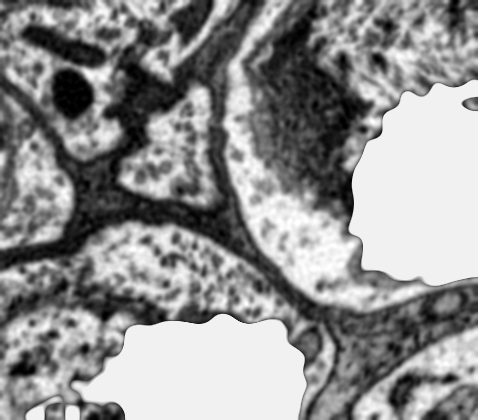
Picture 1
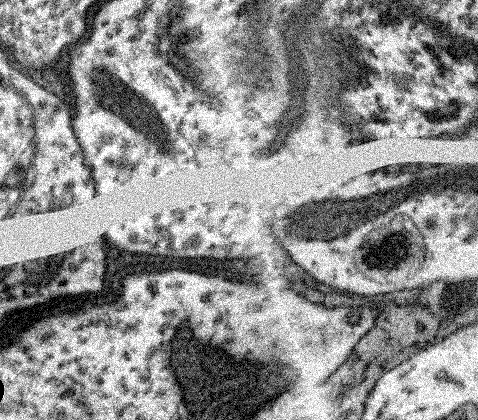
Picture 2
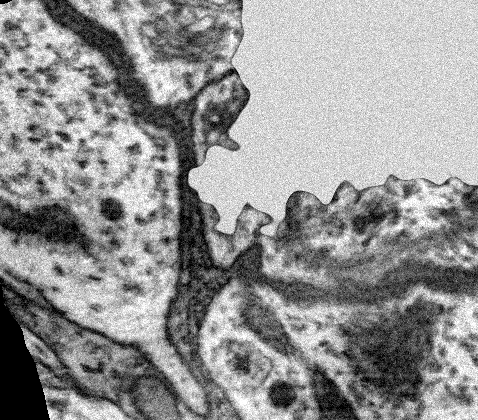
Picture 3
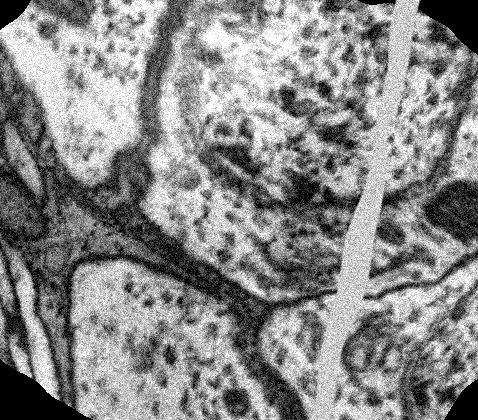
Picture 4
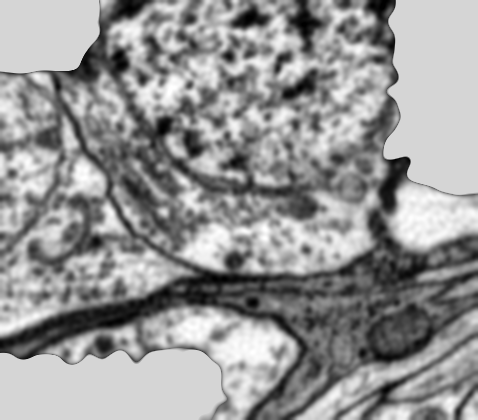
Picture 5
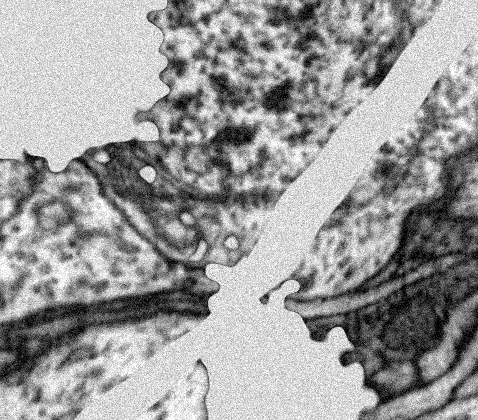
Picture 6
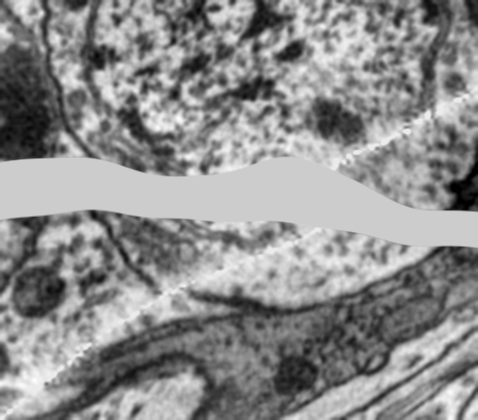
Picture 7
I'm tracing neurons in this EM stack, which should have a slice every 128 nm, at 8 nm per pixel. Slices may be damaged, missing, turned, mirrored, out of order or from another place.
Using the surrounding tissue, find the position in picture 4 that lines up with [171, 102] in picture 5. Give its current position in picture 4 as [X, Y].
[348, 178]

